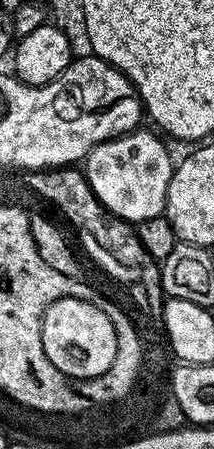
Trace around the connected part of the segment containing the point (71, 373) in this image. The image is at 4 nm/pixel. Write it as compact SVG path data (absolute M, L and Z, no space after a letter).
M64 297L51 303L43 315L42 335L47 359L51 359L55 368L70 379L92 379L103 375L111 367L111 359L115 359L117 336L111 319L107 319L99 307L83 299Z

